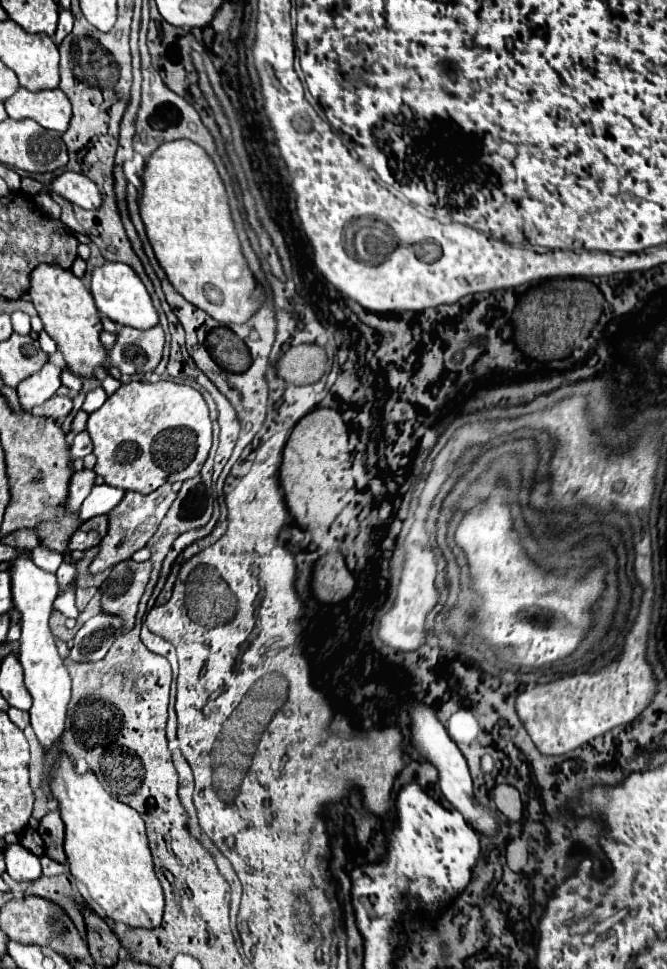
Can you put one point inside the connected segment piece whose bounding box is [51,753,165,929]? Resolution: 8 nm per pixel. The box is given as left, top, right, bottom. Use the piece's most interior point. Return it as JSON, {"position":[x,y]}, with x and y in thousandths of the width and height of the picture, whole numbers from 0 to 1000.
{"position":[160,876]}

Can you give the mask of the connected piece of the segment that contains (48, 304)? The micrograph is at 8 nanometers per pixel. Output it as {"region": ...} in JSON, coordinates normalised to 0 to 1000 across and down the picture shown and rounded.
{"region":[[[58,273],[46,282],[43,304],[67,335],[67,344],[85,354],[85,362],[91,362],[106,385],[139,391],[148,381],[160,379],[160,362],[148,350],[148,344],[154,342],[151,325],[136,302],[109,280],[97,280],[88,273]]]}

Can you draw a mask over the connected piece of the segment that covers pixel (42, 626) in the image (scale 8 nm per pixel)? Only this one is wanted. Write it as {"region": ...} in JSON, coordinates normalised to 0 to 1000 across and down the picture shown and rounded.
{"region":[[[34,571],[19,579],[16,600],[19,600],[16,608],[19,608],[22,628],[31,631],[31,635],[34,635],[31,637],[34,653],[28,659],[28,664],[31,664],[28,684],[37,695],[37,709],[49,719],[49,730],[43,734],[46,750],[49,750],[64,775],[73,775],[76,769],[91,765],[91,761],[94,761],[100,725],[106,721],[106,699],[94,686],[94,680],[85,674],[82,659],[73,651],[73,637],[79,631],[79,620],[85,616],[85,595],[82,595],[82,591],[70,591],[70,589],[58,587]]]}

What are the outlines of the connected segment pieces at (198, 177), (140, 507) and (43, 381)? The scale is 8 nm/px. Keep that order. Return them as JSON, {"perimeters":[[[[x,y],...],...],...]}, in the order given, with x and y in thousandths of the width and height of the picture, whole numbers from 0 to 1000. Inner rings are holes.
{"perimeters":[[[[280,143],[244,148],[220,164],[211,185],[211,226],[256,294],[328,333],[361,335],[376,329],[382,323],[376,302],[385,288],[361,259],[337,189],[313,158]],[[310,296],[319,296],[319,302],[310,302]]],[[[244,501],[223,511],[208,511],[202,507],[190,507],[184,517],[163,529],[163,548],[160,548],[157,556],[148,560],[151,571],[136,581],[136,591],[148,591],[160,585],[169,585],[172,581],[187,579],[202,569],[214,567],[220,562],[220,558],[229,554],[229,550],[235,548],[238,540],[244,538],[244,534],[253,527],[262,513],[265,513],[265,509],[256,505],[256,501]]],[[[70,375],[58,385],[49,385],[46,389],[34,391],[25,397],[28,416],[37,424],[46,424],[52,418],[67,416],[82,408],[82,404],[91,399],[91,379]]]]}

